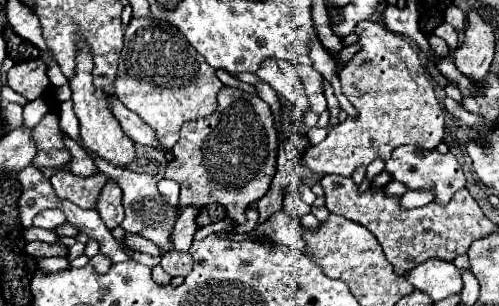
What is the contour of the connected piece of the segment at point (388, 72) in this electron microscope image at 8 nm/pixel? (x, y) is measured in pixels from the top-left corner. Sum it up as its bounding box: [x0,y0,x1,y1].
[304,21,444,177]

